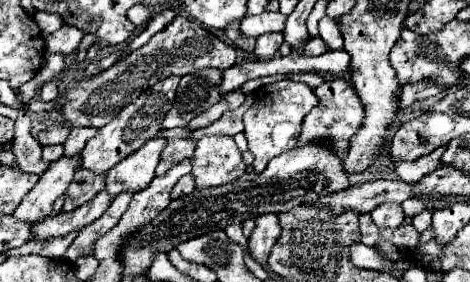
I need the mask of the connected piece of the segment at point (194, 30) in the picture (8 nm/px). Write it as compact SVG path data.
M177 16L147 44L115 62L115 66L111 66L103 74L89 80L71 82L67 88L67 102L61 108L63 118L65 122L71 122L71 126L101 128L107 122L111 122L129 102L135 102L135 98L139 98L139 94L151 88L155 82L169 78L171 74L177 76L193 74L207 66L227 70L229 66L235 64L235 58L237 58L235 48L219 40L215 34L209 34L209 30L203 28L199 22L187 16Z

